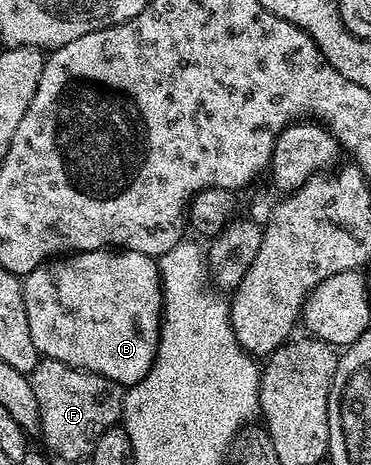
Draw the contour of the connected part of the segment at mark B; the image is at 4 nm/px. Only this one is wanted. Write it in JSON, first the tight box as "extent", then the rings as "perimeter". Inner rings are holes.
{"extent":[22,250,164,386],"perimeter":[[[123,250],[64,254],[37,266],[34,271],[23,277],[22,283],[26,310],[30,318],[30,338],[34,338],[34,346],[40,351],[41,357],[68,364],[71,368],[80,369],[81,372],[93,372],[99,376],[105,376],[121,386],[137,384],[148,373],[156,357],[156,346],[160,341],[160,321],[164,311],[164,288],[160,284],[160,266],[153,257]]]}

